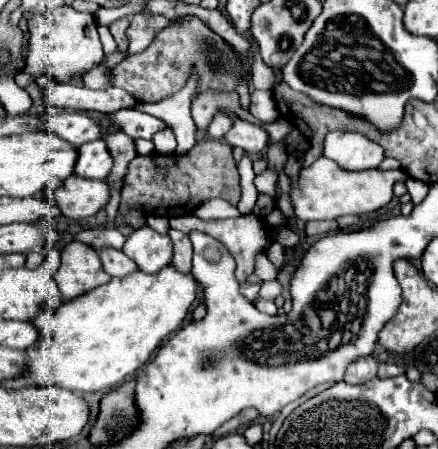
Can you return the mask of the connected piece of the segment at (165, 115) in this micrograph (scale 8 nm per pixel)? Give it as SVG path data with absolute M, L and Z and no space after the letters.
M192 73L188 83L172 97L162 99L158 103L136 103L134 109L150 113L154 117L160 117L162 121L168 121L170 129L176 135L177 147L174 154L181 155L196 145L196 125L190 115L192 99L198 93L198 75Z

